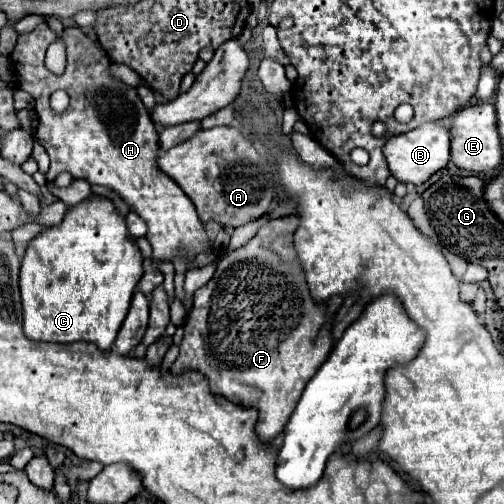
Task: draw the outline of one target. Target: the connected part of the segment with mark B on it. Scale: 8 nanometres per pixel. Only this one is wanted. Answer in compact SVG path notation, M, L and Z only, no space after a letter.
M438 122L422 124L416 130L410 130L406 134L398 134L394 138L388 138L384 144L384 156L390 168L390 174L404 184L420 186L424 184L434 172L446 168L450 160L450 132L446 126Z

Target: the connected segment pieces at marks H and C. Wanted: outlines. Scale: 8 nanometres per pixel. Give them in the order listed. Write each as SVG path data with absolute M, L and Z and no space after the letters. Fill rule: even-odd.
M42 22L36 30L18 38L10 60L16 74L16 88L34 98L34 112L38 116L36 138L50 156L46 180L54 182L60 172L70 172L74 178L108 186L120 194L148 224L146 238L152 244L154 262L172 262L180 250L188 254L186 262L190 262L196 254L210 248L210 238L194 210L192 200L158 168L160 140L146 106L142 104L136 88L110 74L112 60L98 42L86 36L78 26L68 26L62 34L54 34L48 24ZM56 40L64 40L68 52L68 66L62 76L52 74L44 66L46 48ZM56 90L64 90L70 96L70 106L62 114L50 108L50 96Z
M94 194L88 200L68 208L58 226L44 228L34 240L30 240L22 258L20 292L24 334L30 340L52 340L58 344L84 340L94 342L100 350L110 350L130 308L132 294L144 274L142 262L144 258L136 246L136 238L128 234L126 218L118 214L112 200Z

